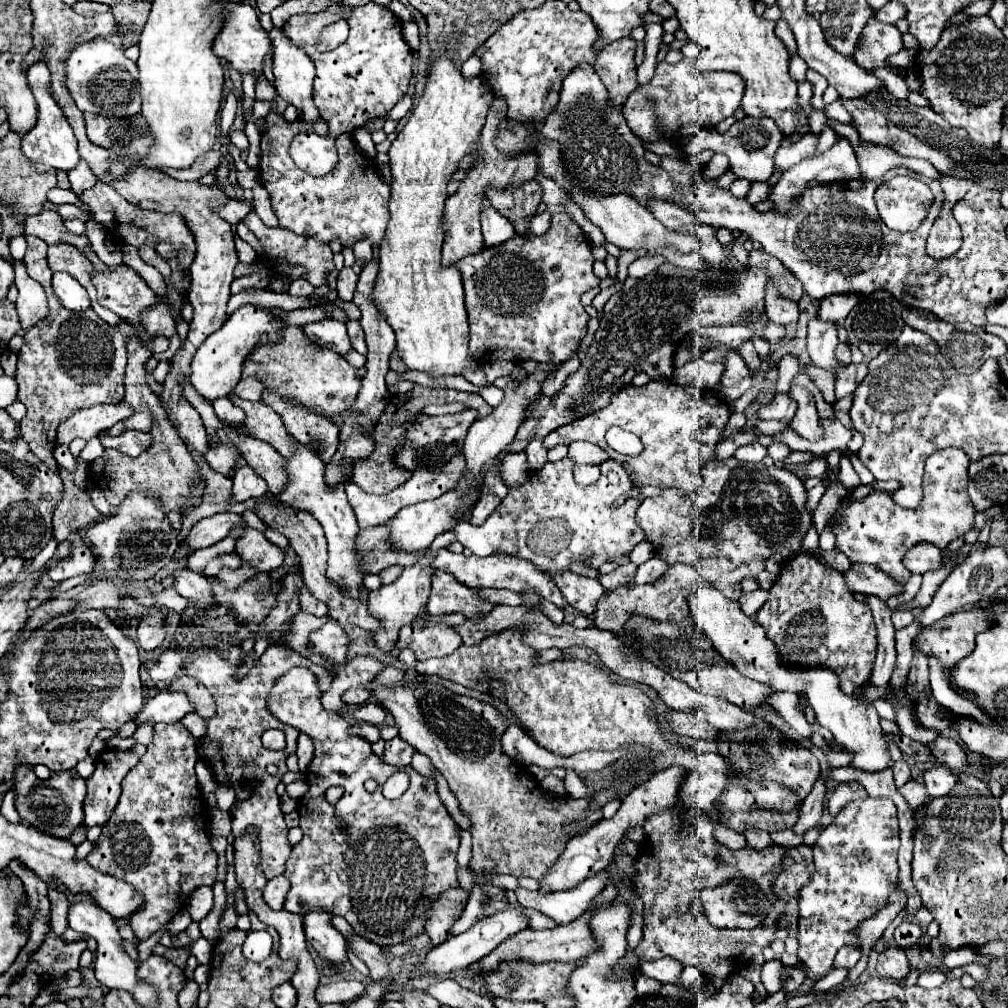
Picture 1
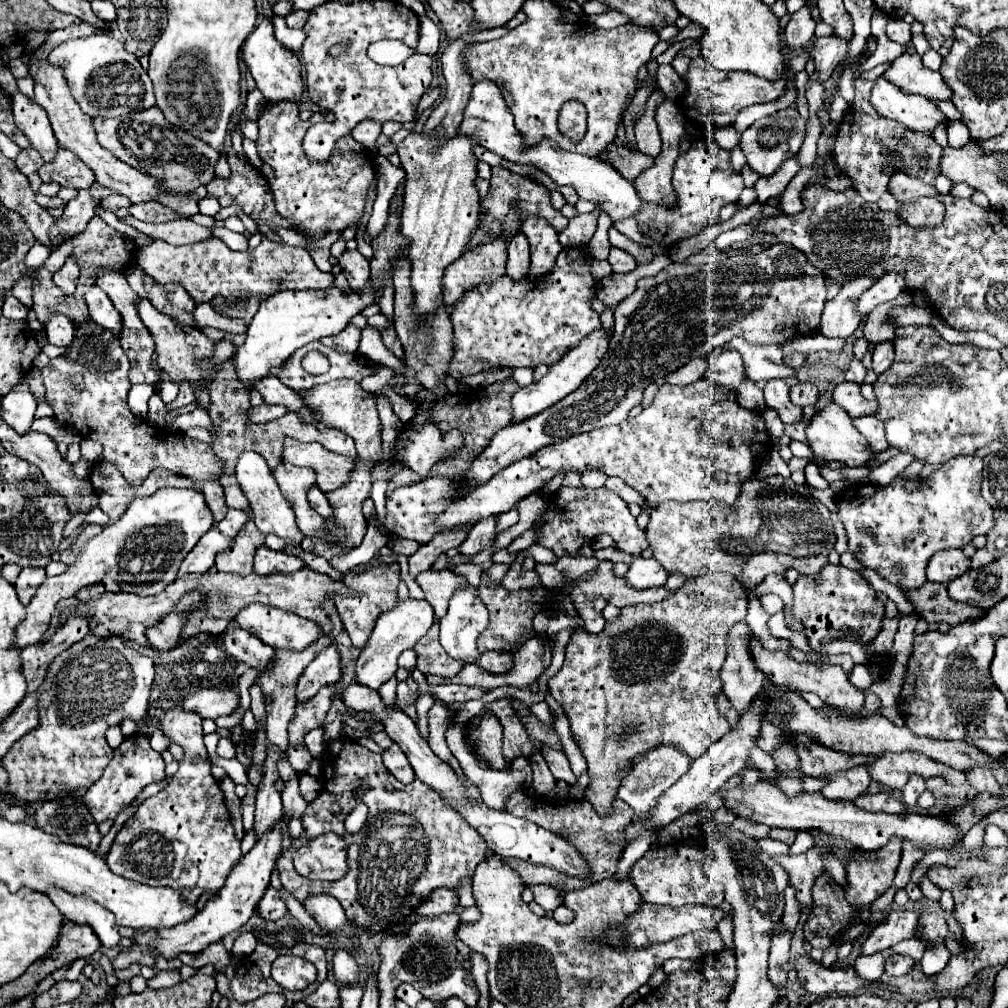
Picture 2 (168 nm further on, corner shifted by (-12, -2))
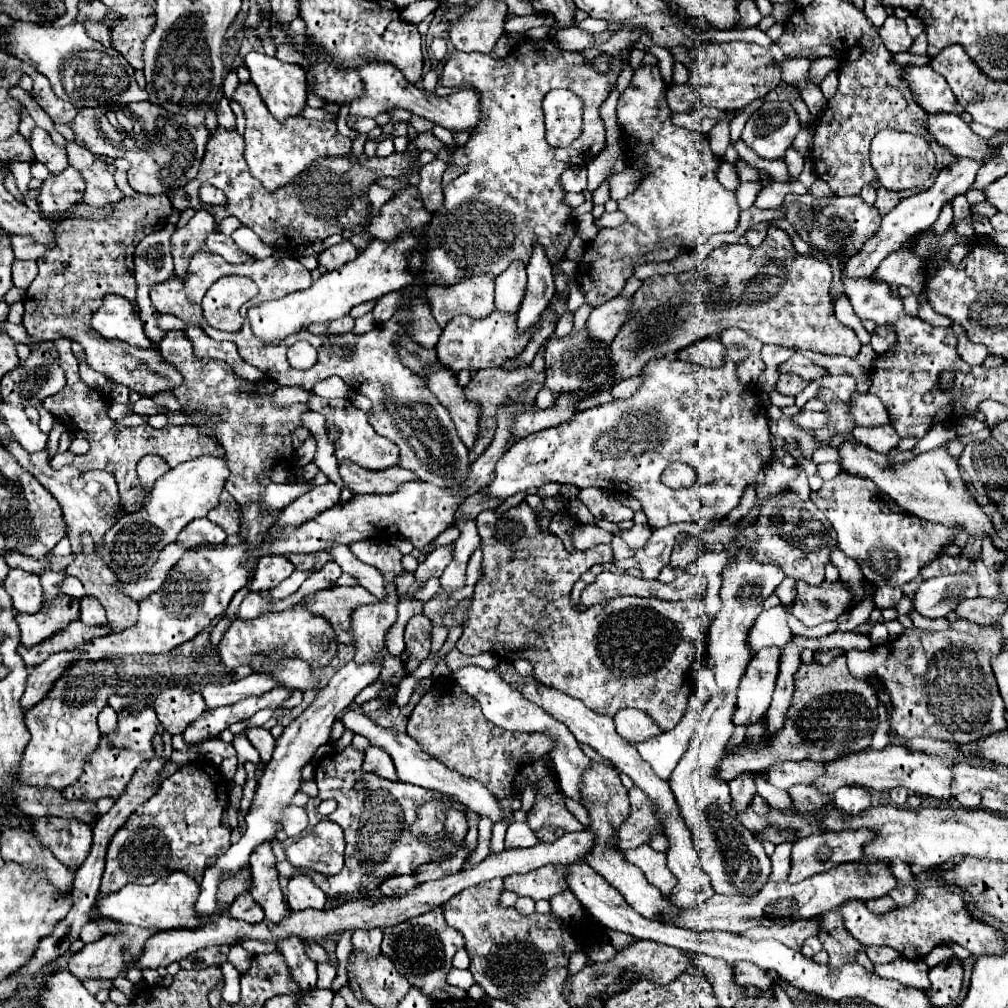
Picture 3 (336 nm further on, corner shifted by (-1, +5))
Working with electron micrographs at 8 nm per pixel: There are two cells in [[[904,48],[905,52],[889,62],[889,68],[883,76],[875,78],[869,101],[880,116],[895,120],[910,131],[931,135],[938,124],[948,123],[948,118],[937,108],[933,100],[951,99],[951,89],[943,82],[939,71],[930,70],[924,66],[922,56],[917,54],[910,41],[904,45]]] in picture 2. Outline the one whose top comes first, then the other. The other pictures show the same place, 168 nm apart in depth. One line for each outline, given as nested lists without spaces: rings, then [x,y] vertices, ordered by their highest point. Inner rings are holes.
[[[910,41],[904,48],[905,52],[889,62],[889,68],[883,77],[911,94],[920,94],[935,101],[951,99],[951,89],[943,82],[940,72],[924,66],[922,56],[917,54]]]
[[[883,76],[875,78],[873,83],[869,101],[880,116],[927,135],[931,135],[938,124],[948,123],[948,118],[928,97],[905,92]]]

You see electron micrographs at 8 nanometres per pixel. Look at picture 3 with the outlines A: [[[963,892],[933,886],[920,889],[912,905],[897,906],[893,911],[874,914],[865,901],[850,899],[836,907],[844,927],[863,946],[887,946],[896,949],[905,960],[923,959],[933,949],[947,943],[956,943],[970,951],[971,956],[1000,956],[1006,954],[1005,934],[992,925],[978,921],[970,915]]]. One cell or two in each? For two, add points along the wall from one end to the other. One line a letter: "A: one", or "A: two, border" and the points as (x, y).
A: one

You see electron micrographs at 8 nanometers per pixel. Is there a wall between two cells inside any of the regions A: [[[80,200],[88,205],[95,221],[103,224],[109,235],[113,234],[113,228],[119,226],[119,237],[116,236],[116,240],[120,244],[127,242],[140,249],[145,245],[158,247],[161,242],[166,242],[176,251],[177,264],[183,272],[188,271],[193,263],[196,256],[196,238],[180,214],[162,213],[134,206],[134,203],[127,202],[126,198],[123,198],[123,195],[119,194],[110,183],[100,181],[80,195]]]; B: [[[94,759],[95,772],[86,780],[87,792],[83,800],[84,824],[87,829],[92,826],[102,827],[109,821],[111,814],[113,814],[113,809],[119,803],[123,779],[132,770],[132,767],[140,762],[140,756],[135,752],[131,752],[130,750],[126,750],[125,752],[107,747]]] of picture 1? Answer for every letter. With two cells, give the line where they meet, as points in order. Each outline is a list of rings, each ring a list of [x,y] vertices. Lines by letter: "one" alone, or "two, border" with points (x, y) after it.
A: one
B: one

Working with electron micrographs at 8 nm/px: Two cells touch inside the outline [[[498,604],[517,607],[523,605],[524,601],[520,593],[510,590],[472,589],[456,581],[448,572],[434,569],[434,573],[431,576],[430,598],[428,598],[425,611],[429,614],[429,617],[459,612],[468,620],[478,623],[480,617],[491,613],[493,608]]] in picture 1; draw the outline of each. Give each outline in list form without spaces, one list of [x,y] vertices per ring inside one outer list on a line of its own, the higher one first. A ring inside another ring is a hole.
[[[434,569],[430,598],[425,609],[429,617],[459,612],[478,623],[480,617],[491,613],[495,606],[494,602],[480,598],[477,589],[459,583],[448,572]]]
[[[477,589],[480,598],[494,602],[495,605],[506,604],[517,607],[524,604],[523,598],[520,593],[510,590],[496,590],[496,589]]]

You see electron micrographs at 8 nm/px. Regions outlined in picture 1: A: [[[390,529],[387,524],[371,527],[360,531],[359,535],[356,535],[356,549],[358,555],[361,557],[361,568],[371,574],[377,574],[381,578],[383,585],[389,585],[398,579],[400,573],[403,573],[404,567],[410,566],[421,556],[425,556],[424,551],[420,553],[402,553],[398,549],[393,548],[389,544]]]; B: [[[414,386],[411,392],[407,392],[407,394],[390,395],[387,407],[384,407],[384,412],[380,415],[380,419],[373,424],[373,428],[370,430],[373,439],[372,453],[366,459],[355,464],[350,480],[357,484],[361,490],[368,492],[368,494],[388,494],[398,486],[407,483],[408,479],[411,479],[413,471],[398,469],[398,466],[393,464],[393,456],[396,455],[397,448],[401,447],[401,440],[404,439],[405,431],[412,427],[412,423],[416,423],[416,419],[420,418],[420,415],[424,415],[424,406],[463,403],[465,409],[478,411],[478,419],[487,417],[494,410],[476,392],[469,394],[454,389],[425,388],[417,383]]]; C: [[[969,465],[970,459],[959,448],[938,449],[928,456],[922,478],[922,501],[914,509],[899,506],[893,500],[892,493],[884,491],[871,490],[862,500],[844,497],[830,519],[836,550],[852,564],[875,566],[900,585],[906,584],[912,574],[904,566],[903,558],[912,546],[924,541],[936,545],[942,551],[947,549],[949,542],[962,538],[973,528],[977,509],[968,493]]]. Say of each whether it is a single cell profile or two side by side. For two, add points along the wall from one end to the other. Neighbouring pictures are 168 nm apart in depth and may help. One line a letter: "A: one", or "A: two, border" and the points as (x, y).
A: two, border (403, 567), (393, 564), (378, 574)
B: one
C: one

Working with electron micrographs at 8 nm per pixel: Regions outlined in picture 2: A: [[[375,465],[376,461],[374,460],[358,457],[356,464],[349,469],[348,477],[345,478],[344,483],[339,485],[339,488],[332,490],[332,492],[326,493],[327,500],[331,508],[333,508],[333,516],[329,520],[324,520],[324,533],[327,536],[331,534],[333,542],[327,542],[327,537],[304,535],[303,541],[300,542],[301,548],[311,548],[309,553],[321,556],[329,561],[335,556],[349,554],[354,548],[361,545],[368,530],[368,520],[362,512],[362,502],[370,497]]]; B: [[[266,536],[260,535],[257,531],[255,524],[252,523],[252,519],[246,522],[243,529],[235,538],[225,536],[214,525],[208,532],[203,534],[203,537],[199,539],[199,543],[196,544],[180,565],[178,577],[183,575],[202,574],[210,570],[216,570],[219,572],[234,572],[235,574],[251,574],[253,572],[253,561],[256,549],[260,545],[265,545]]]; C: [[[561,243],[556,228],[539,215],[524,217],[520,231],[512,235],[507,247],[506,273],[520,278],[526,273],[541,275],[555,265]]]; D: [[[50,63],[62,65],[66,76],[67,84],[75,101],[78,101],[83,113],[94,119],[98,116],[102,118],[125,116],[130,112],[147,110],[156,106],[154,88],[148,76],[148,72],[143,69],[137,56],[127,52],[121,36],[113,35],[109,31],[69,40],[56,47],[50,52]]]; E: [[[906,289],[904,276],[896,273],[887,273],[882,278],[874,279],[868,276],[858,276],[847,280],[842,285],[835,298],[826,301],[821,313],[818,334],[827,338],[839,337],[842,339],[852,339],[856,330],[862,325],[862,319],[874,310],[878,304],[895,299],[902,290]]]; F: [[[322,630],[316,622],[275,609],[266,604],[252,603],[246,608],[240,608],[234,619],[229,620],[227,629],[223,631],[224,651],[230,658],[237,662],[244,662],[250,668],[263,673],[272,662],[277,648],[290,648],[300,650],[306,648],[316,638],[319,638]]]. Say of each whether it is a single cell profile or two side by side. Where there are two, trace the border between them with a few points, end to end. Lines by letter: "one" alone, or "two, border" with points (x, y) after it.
A: one
B: two, border (234, 539), (226, 550), (222, 551), (215, 558), (213, 569)
C: two, border (520, 231), (524, 234), (529, 244), (528, 268), (531, 271)
D: one
E: two, border (876, 279), (855, 299), (853, 304), (854, 311), (862, 318)
F: two, border (234, 619), (238, 625), (245, 627), (275, 649)

